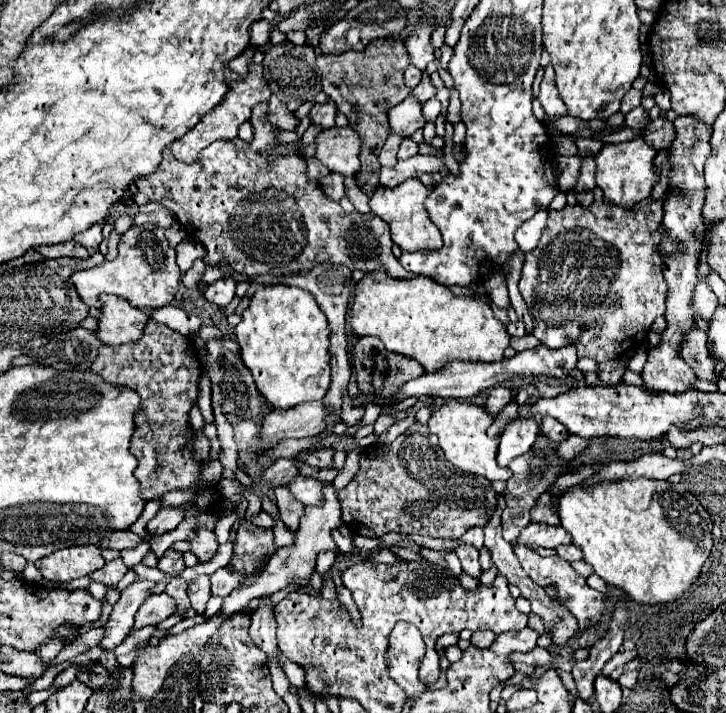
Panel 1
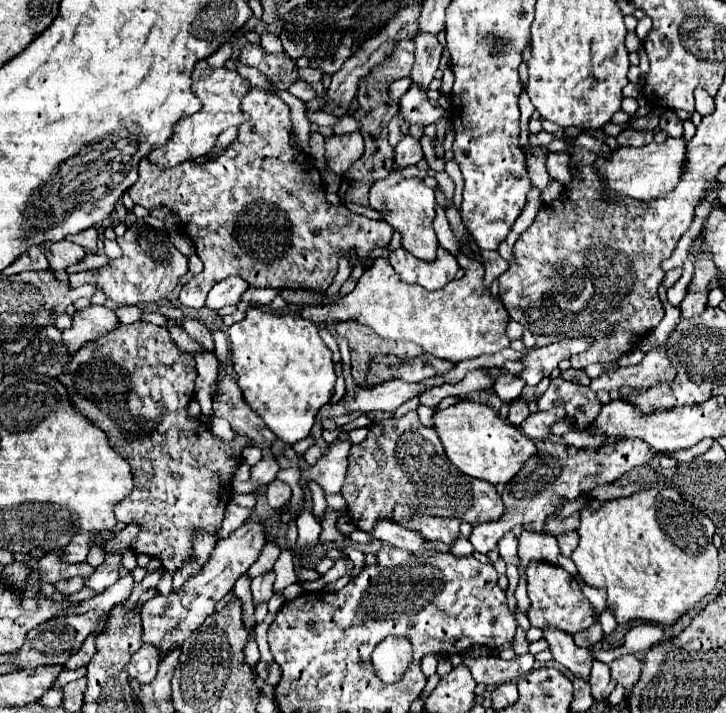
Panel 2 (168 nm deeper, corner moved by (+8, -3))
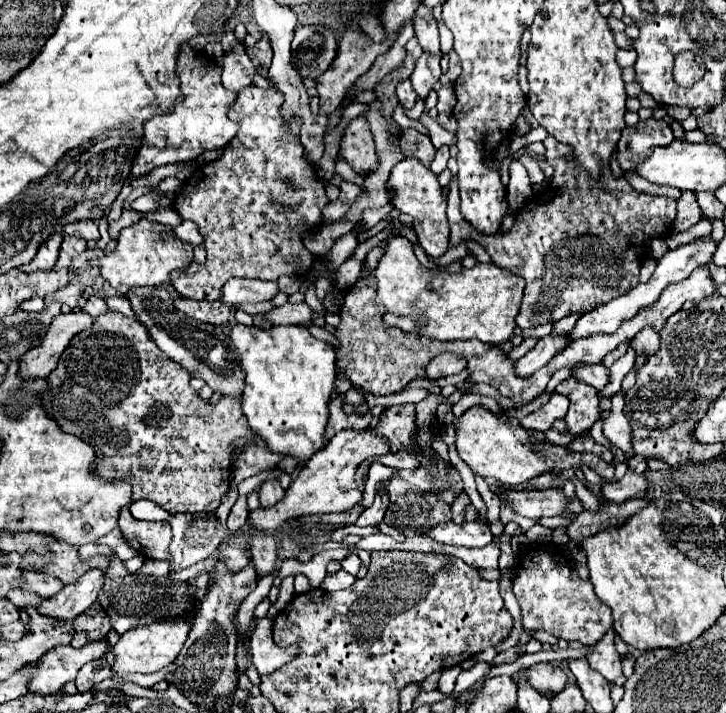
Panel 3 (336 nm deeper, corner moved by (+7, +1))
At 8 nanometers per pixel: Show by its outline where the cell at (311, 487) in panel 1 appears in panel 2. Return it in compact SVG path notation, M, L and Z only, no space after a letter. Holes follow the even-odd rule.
M274 479L272 483L268 483L268 493L266 493L266 497L268 497L268 505L270 505L272 509L282 509L282 507L288 505L288 501L290 501L290 497L292 497L292 489L290 489L284 481Z

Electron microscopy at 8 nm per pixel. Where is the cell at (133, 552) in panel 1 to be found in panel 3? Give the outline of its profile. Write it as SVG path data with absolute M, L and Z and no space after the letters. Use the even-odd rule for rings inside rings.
M89 569L81 579L77 579L77 583L65 585L53 597L41 599L41 603L37 605L37 611L55 621L73 621L91 603L95 603L101 583L103 583L103 571Z

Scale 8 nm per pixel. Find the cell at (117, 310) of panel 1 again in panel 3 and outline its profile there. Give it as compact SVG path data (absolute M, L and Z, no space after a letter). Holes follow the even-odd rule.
M83 311L57 315L51 321L43 341L37 347L29 347L29 351L21 357L19 377L21 379L47 379L53 367L57 367L57 359L61 357L61 351L65 351L65 347L69 345L69 339L77 331L89 327L89 323L93 323L93 317Z

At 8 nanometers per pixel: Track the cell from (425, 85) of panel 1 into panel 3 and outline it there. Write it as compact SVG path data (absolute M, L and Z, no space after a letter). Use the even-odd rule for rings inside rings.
M419 5L419 9L415 11L413 17L413 25L415 25L415 35L423 47L423 51L427 53L437 53L439 49L439 31L437 31L437 21L433 17L433 11L425 5Z

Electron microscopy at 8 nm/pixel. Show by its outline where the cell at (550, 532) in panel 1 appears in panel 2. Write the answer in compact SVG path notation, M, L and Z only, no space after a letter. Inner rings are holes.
M580 511L572 513L568 519L552 519L552 517L546 519L546 523L544 523L544 533L558 537L558 535L564 535L564 533L568 533L568 531L574 531L574 529L578 527L578 523L580 523L578 515L580 515Z

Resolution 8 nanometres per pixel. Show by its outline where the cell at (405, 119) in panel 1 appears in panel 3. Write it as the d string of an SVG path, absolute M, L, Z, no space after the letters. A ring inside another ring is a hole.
M423 53L415 63L415 71L413 71L413 75L409 79L411 79L417 95L423 97L423 99L427 97L427 93L433 89L433 85L441 77L441 67L439 67L441 57L443 57L443 53L439 53L439 55Z

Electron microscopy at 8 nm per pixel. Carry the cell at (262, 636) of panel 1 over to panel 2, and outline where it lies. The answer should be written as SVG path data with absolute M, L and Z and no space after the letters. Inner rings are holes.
M274 571L258 575L252 579L252 595L254 595L254 607L268 603L272 597L272 583L274 583Z

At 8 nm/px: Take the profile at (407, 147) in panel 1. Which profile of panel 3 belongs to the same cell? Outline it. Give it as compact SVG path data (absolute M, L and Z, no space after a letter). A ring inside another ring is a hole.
M407 129L401 133L401 151L405 153L405 157L415 157L425 165L429 165L435 157L435 147L431 139L417 133L415 129Z

